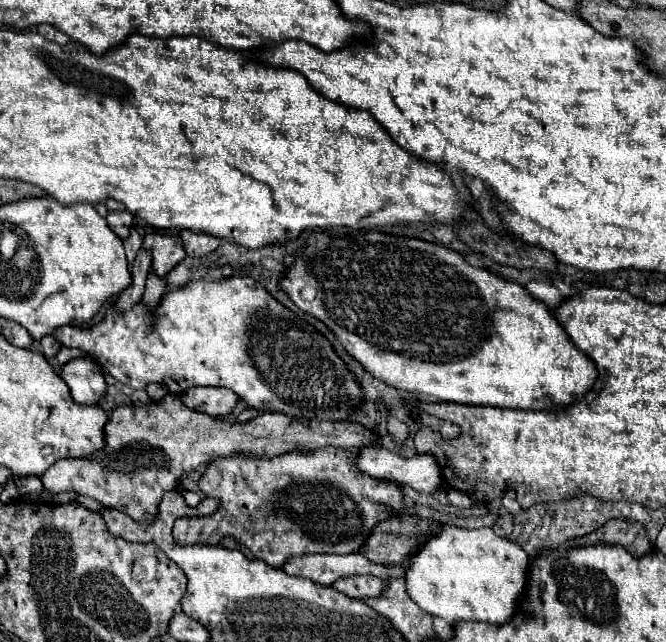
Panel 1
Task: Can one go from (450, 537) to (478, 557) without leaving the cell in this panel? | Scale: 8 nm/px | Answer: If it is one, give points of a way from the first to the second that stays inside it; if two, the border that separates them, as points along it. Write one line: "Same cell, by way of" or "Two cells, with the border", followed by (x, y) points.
Same cell, by way of (453, 531), (464, 544)

